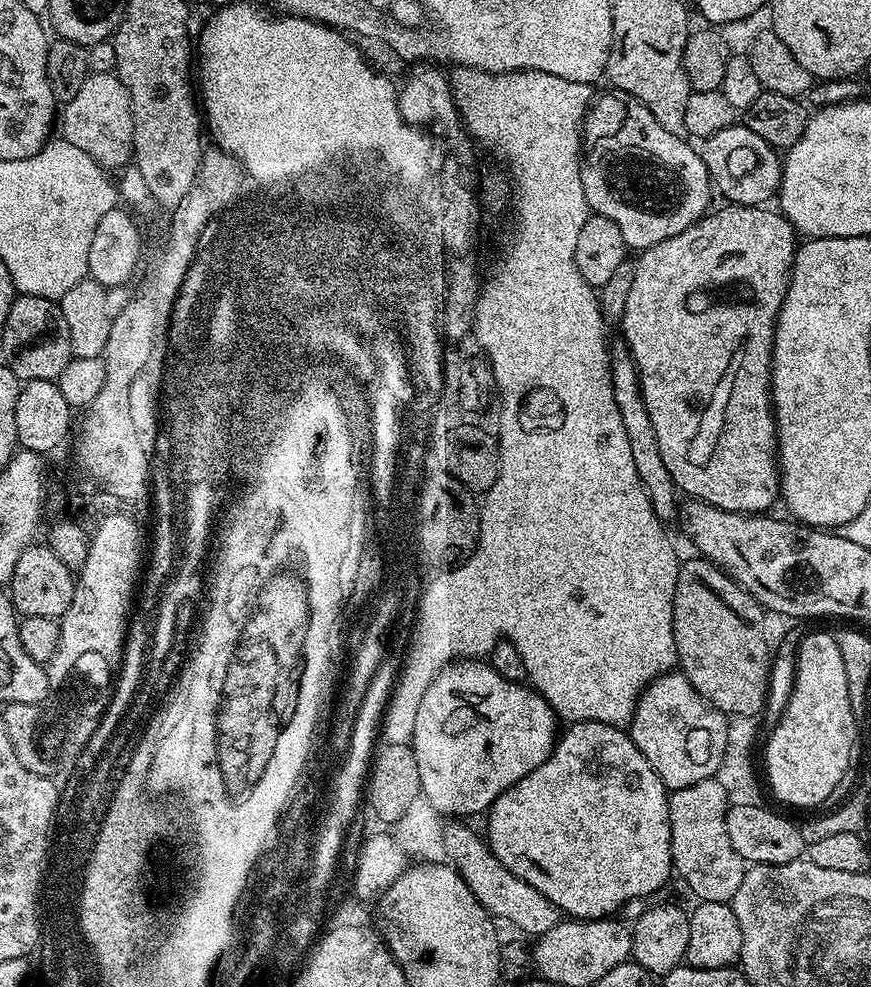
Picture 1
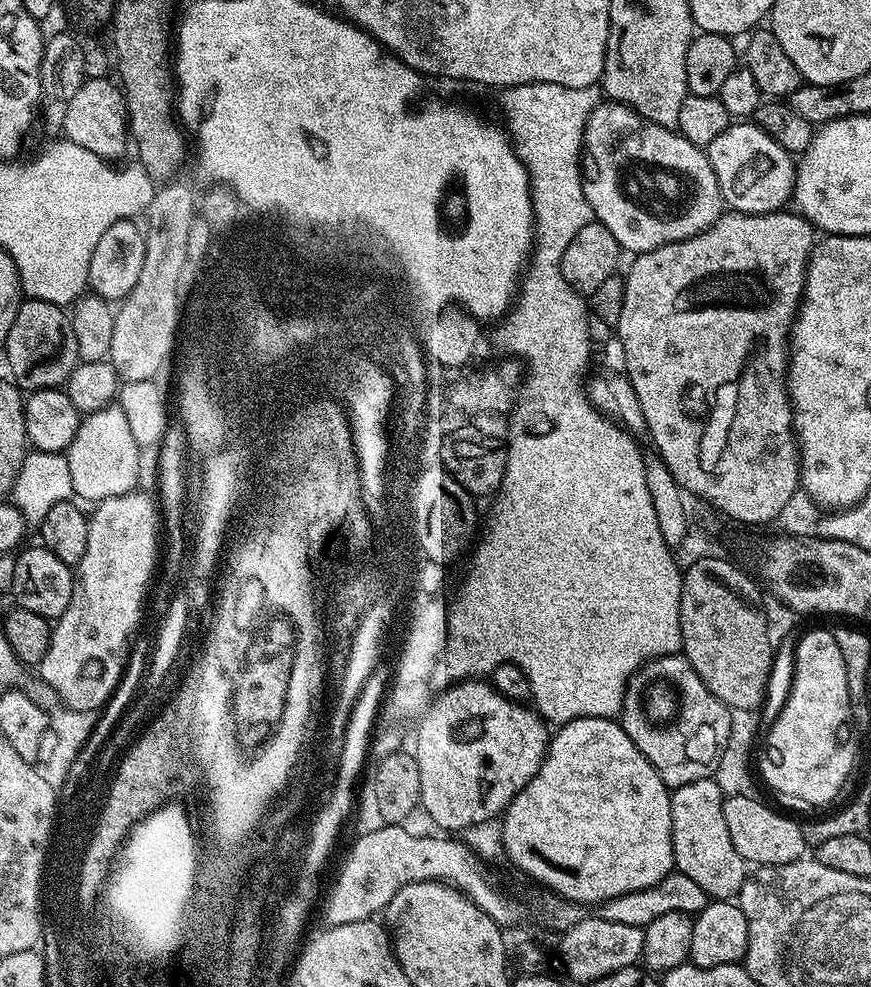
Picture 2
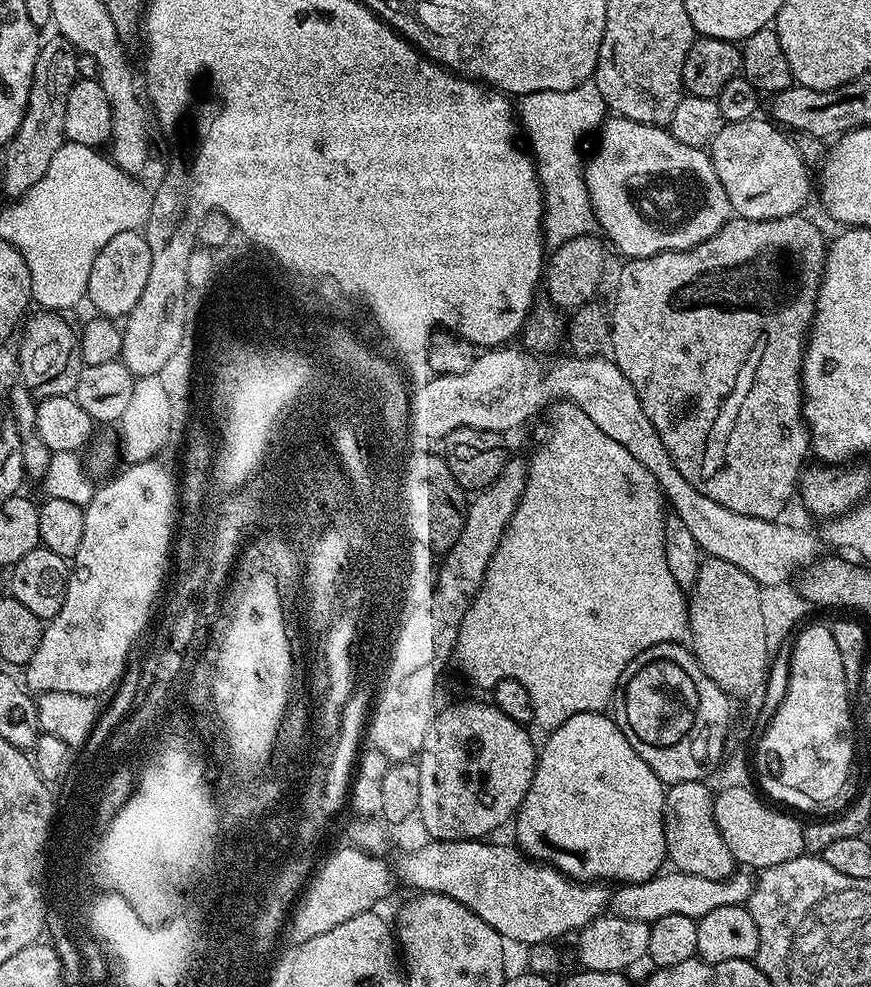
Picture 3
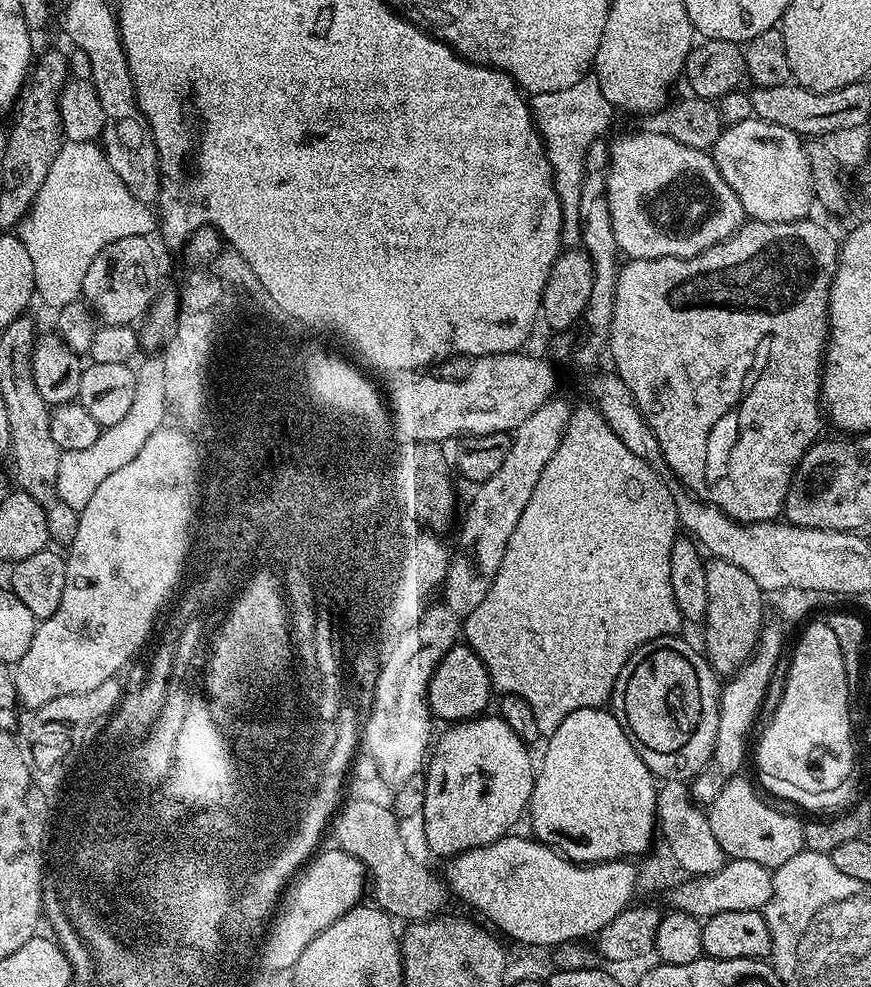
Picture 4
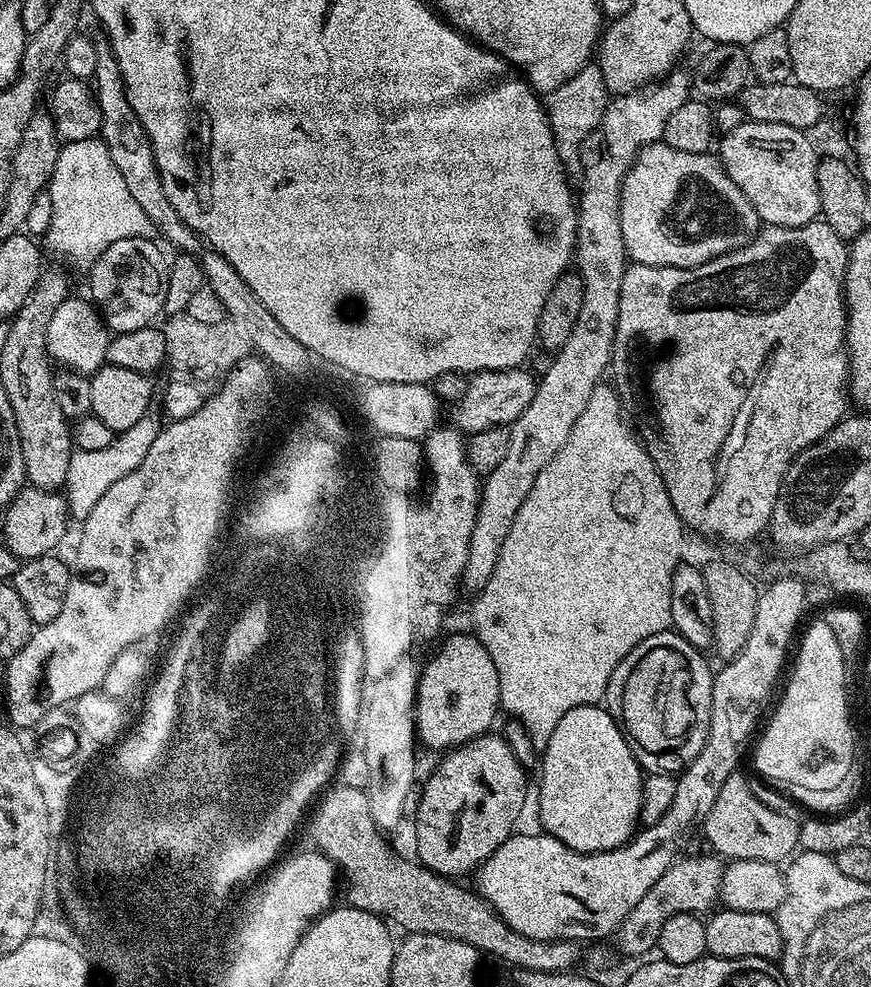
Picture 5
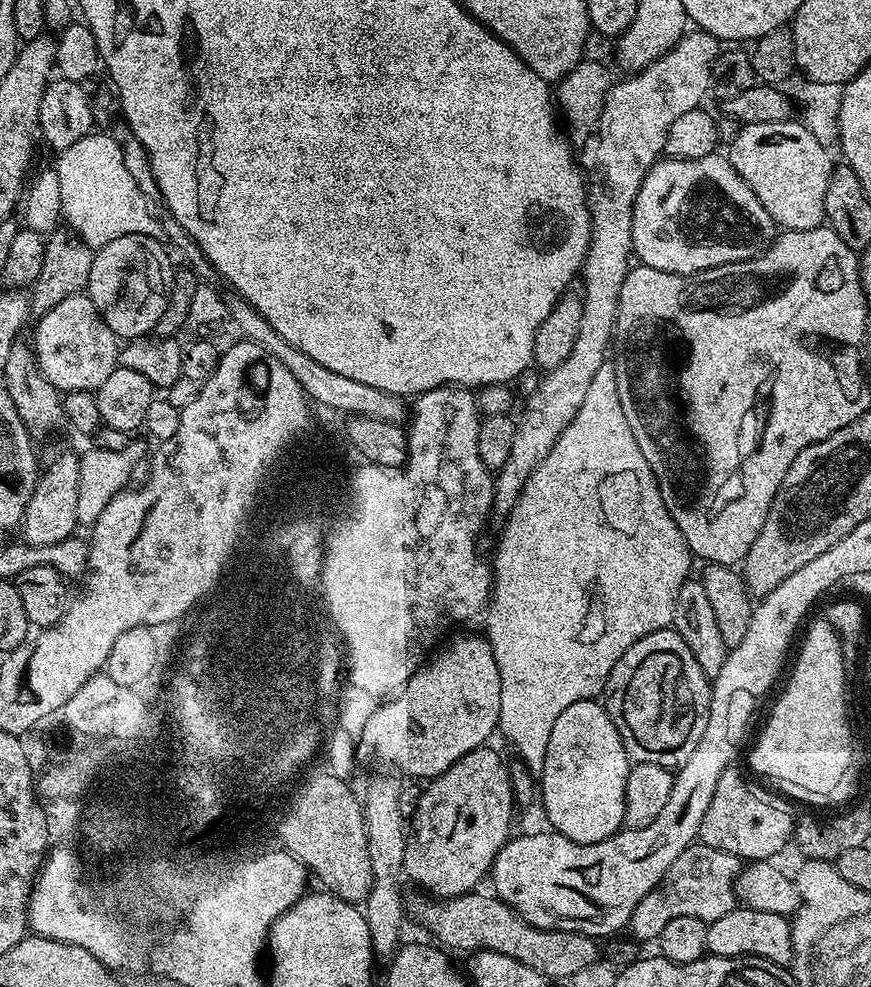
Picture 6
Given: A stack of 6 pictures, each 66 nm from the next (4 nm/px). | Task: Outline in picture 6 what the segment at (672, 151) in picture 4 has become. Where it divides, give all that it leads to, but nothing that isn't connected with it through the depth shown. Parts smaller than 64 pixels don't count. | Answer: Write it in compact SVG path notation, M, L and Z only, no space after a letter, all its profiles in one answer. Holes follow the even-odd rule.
M713 154L693 160L661 158L646 174L632 210L632 251L645 268L689 276L714 266L749 260L766 251L778 235L778 225L758 202L758 194L742 182L727 155Z

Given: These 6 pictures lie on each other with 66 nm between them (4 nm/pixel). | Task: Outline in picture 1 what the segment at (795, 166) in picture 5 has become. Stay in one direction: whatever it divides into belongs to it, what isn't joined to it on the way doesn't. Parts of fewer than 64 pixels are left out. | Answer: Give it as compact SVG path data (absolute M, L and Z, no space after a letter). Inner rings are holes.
M737 122L726 130L718 130L718 134L707 137L703 141L704 148L699 154L704 159L708 176L712 180L715 191L725 196L728 204L755 204L764 206L768 199L777 195L782 171L782 156L754 131Z

